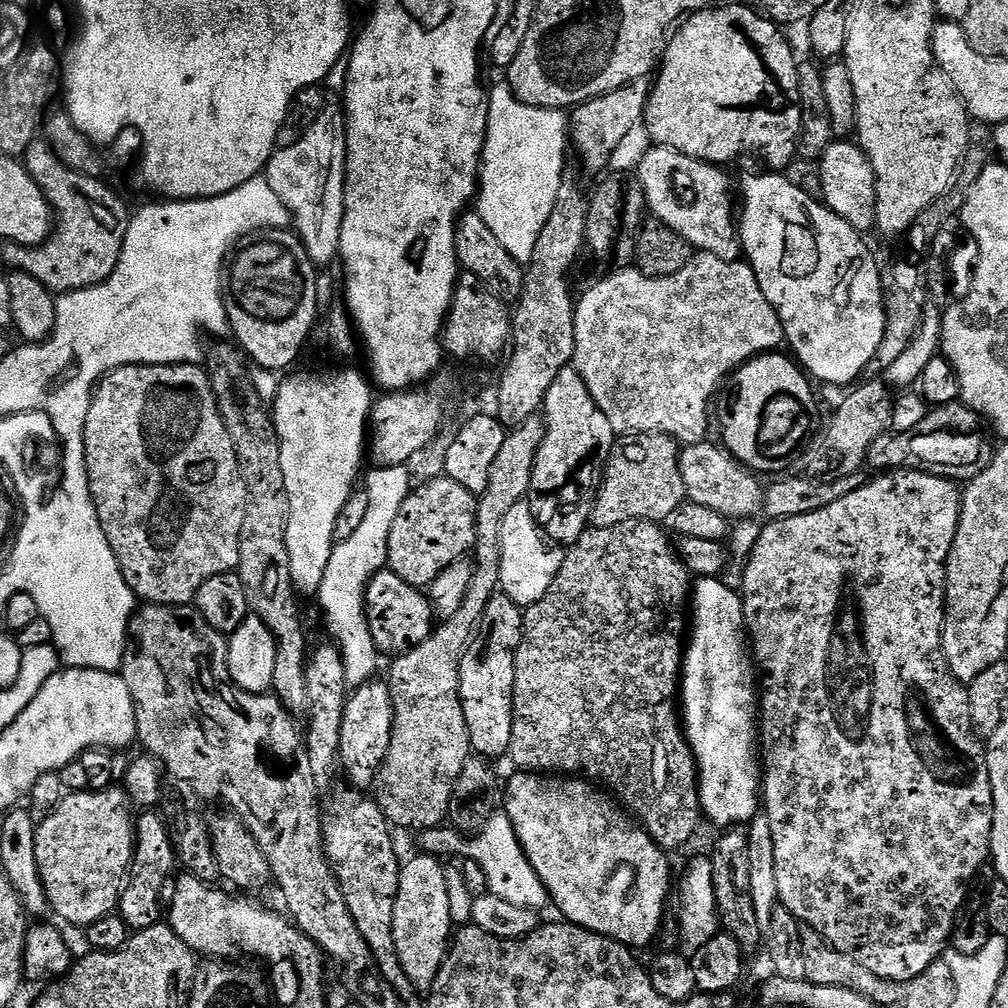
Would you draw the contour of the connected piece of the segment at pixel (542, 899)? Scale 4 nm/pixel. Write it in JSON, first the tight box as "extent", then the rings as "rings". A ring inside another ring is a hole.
{"extent":[469,811,549,910],"rings":[[[497,811],[486,822],[481,832],[475,833],[471,839],[475,845],[469,860],[478,862],[478,866],[482,868],[487,891],[491,895],[506,898],[506,902],[514,902],[514,906],[526,906],[537,910],[543,909],[544,903],[549,903],[548,892],[538,878],[534,866],[530,866],[507,812]]]}

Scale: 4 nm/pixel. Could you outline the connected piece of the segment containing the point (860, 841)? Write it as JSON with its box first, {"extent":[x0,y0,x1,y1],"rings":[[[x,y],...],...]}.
{"extent":[742,470,994,982],"rings":[[[893,470],[876,474],[858,490],[846,494],[846,498],[838,498],[838,502],[830,502],[830,506],[822,506],[822,510],[814,510],[814,514],[798,514],[798,518],[774,520],[763,525],[761,537],[746,559],[744,567],[744,582],[742,599],[744,601],[744,622],[747,635],[750,637],[750,648],[754,653],[755,663],[762,673],[762,691],[758,696],[758,732],[762,737],[762,812],[770,822],[770,834],[774,834],[774,870],[778,874],[778,894],[780,904],[784,905],[790,914],[796,916],[801,925],[812,928],[834,950],[854,958],[854,962],[866,966],[878,978],[886,978],[894,982],[906,982],[918,978],[932,963],[945,955],[944,947],[949,947],[952,938],[952,928],[956,924],[956,916],[965,907],[968,896],[968,883],[980,872],[983,864],[989,863],[992,855],[992,811],[994,798],[990,786],[990,770],[988,769],[988,754],[986,744],[978,735],[978,729],[972,722],[968,688],[948,668],[944,657],[944,606],[946,603],[946,569],[948,555],[958,530],[960,521],[960,501],[962,488],[957,481],[947,480],[929,472],[905,472]]]}

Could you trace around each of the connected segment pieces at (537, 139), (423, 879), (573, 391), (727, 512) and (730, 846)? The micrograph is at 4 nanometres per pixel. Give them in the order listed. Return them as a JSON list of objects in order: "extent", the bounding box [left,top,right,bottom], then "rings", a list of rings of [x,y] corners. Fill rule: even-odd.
[{"extent":[478,82,570,266],"rings":[[[504,82],[488,92],[488,133],[484,139],[484,155],[480,157],[478,211],[482,222],[490,226],[494,238],[506,246],[508,253],[521,266],[530,262],[538,234],[542,234],[542,226],[546,226],[546,218],[550,218],[554,202],[558,202],[560,183],[566,178],[564,151],[569,151],[569,148],[570,120],[561,109],[524,104]]]},{"extent":[394,854,454,990],"rings":[[[418,854],[400,869],[398,898],[394,902],[394,946],[398,950],[402,970],[406,970],[417,990],[431,989],[444,957],[448,954],[450,937],[454,932],[446,868],[440,864],[443,863],[437,857]]]},{"extent":[526,366,618,546],"rings":[[[572,366],[564,368],[562,374],[554,378],[554,386],[546,390],[542,415],[544,437],[534,462],[526,503],[534,514],[537,526],[544,531],[551,543],[557,546],[571,546],[576,544],[580,535],[587,532],[590,527],[592,509],[602,487],[604,470],[608,466],[608,455],[612,452],[618,434],[610,426],[610,418],[606,418],[598,402],[594,402],[586,382],[582,382],[582,378]]]},{"extent":[680,442,765,522],"rings":[[[705,442],[689,444],[680,453],[680,473],[684,483],[684,494],[698,506],[710,506],[710,510],[718,510],[718,514],[727,516],[729,521],[737,522],[761,515],[764,507],[765,485],[760,484],[761,477],[755,471],[749,470],[719,443]]]},{"extent":[710,827,762,953],"rings":[[[743,827],[719,833],[710,852],[713,866],[714,898],[717,914],[723,931],[729,932],[744,947],[745,953],[757,951],[760,944],[762,925],[758,922],[758,914],[754,914],[754,894],[750,894],[750,854],[748,853],[748,833]]]}]

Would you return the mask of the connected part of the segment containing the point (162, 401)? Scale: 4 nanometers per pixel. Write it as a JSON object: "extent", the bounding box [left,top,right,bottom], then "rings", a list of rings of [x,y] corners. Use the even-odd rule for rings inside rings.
{"extent":[85,364,248,605],"rings":[[[131,364],[125,368],[115,368],[112,372],[107,373],[104,379],[96,386],[95,392],[92,394],[92,405],[86,414],[85,422],[85,458],[88,467],[88,481],[90,482],[90,494],[94,506],[98,510],[98,522],[102,522],[102,530],[106,534],[106,542],[110,542],[110,550],[114,550],[114,558],[118,558],[118,566],[122,570],[122,574],[126,578],[126,582],[130,586],[130,590],[141,600],[149,604],[187,604],[191,605],[196,599],[198,590],[202,586],[202,582],[206,582],[210,578],[214,578],[214,574],[222,574],[230,572],[240,567],[240,522],[242,519],[242,509],[245,507],[248,498],[248,487],[244,482],[236,479],[236,464],[233,460],[232,445],[224,433],[224,428],[220,425],[220,420],[213,407],[212,397],[216,391],[212,388],[209,380],[209,373],[205,371],[200,364]]]}

